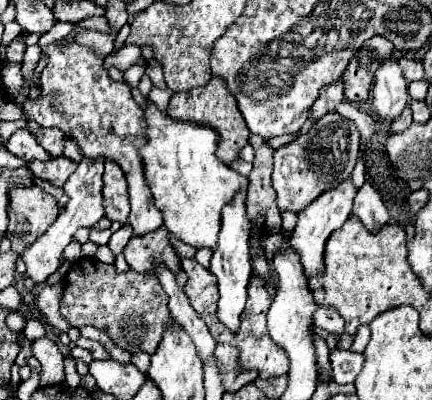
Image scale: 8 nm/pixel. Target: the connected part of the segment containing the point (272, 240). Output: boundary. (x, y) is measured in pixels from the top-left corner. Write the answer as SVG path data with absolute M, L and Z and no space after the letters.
M273 234L268 236L266 242L264 242L264 248L266 248L266 258L268 258L268 262L272 260L272 256L274 256L274 252L280 248L282 245L282 236L279 234Z

